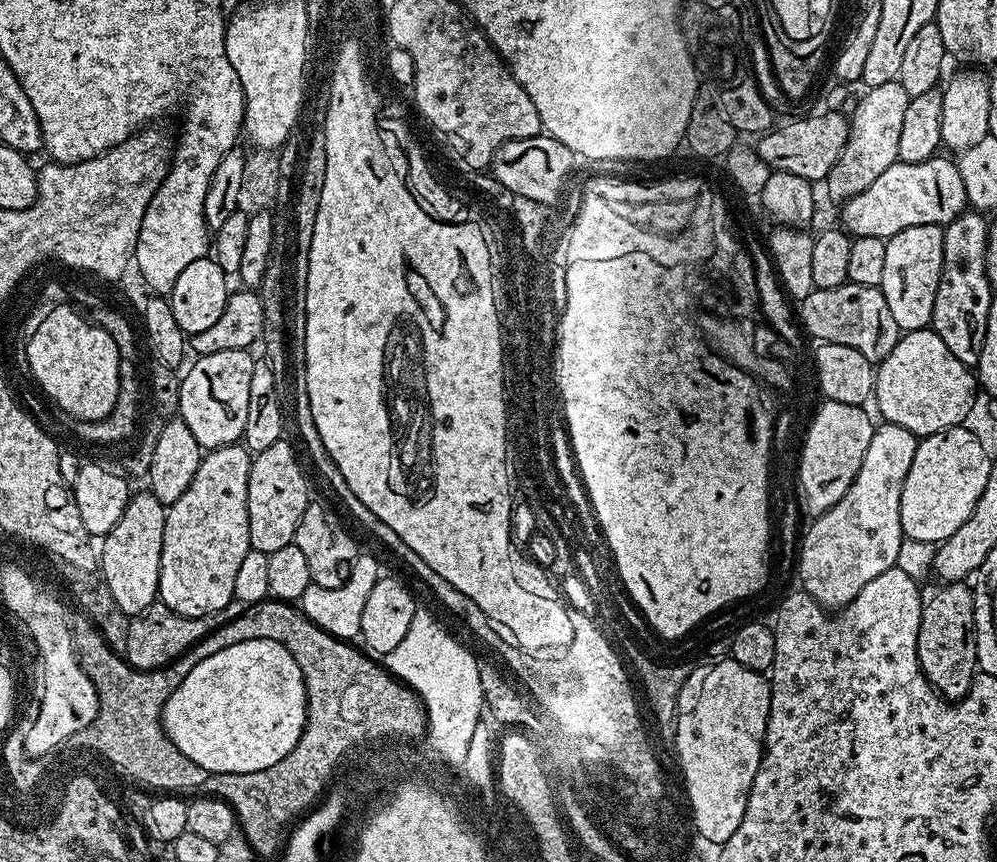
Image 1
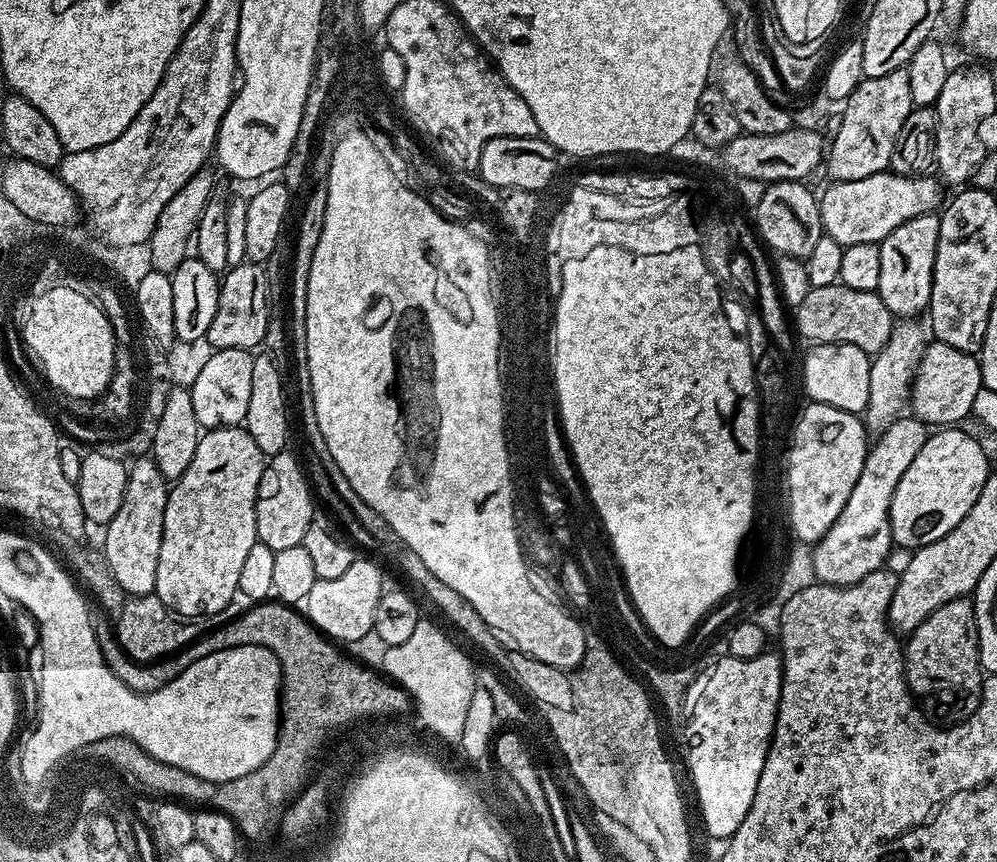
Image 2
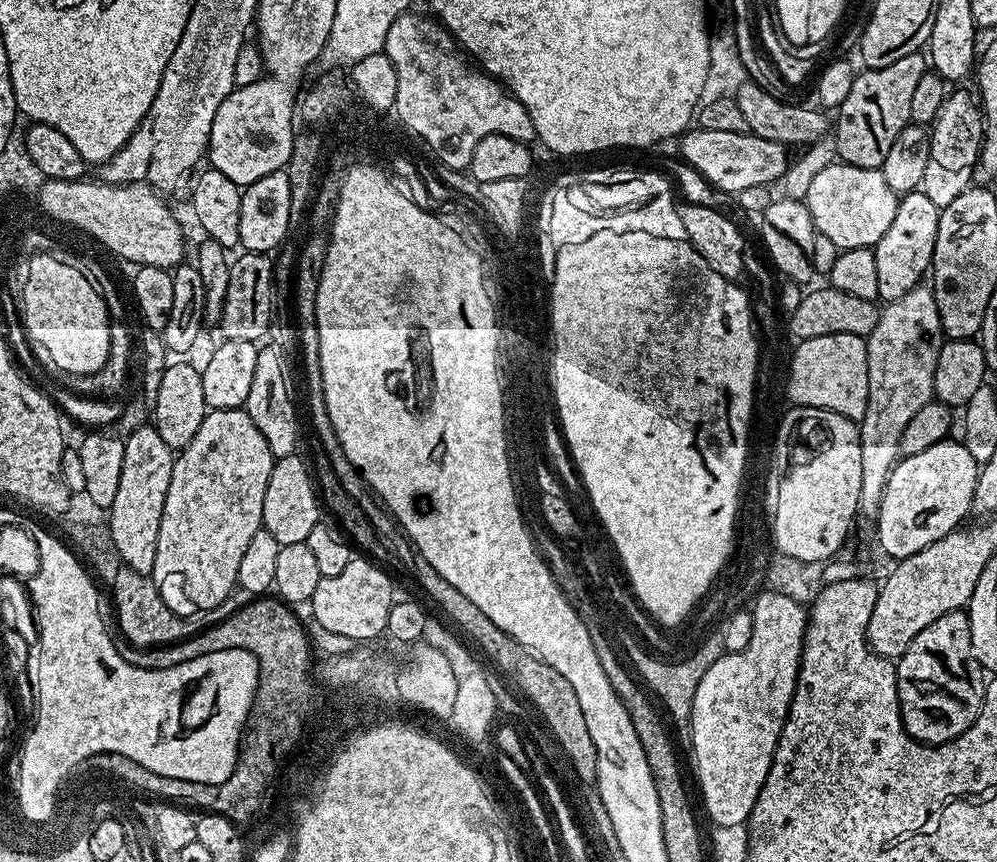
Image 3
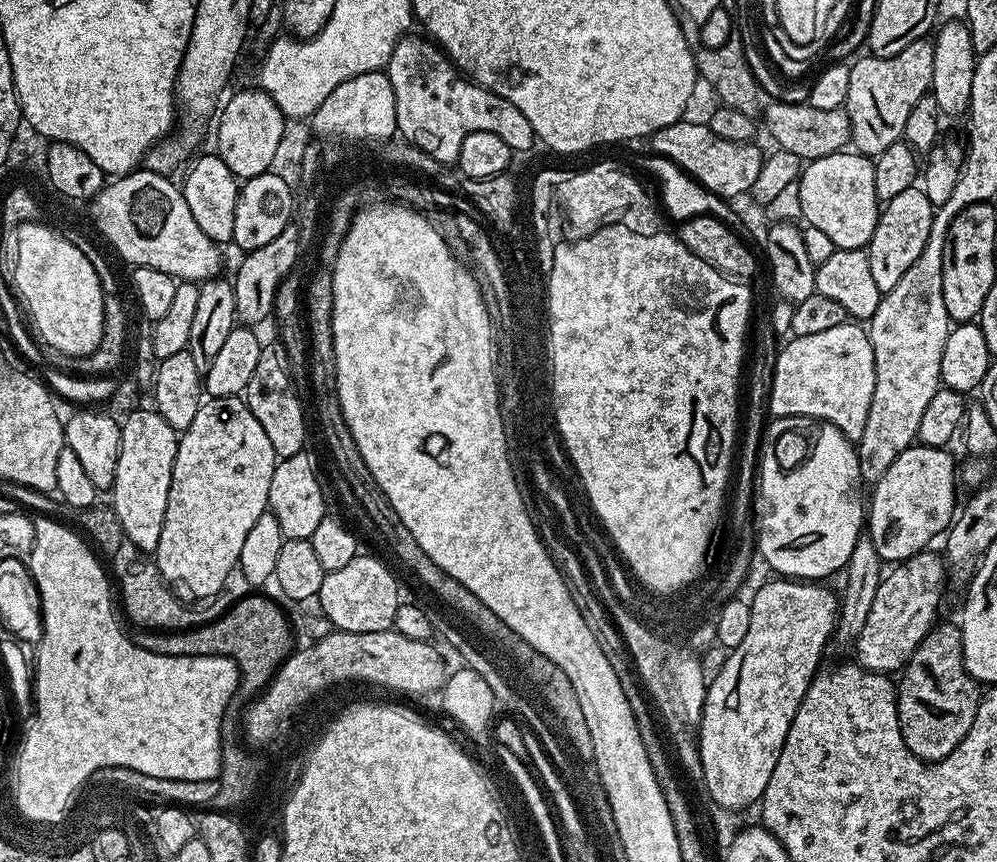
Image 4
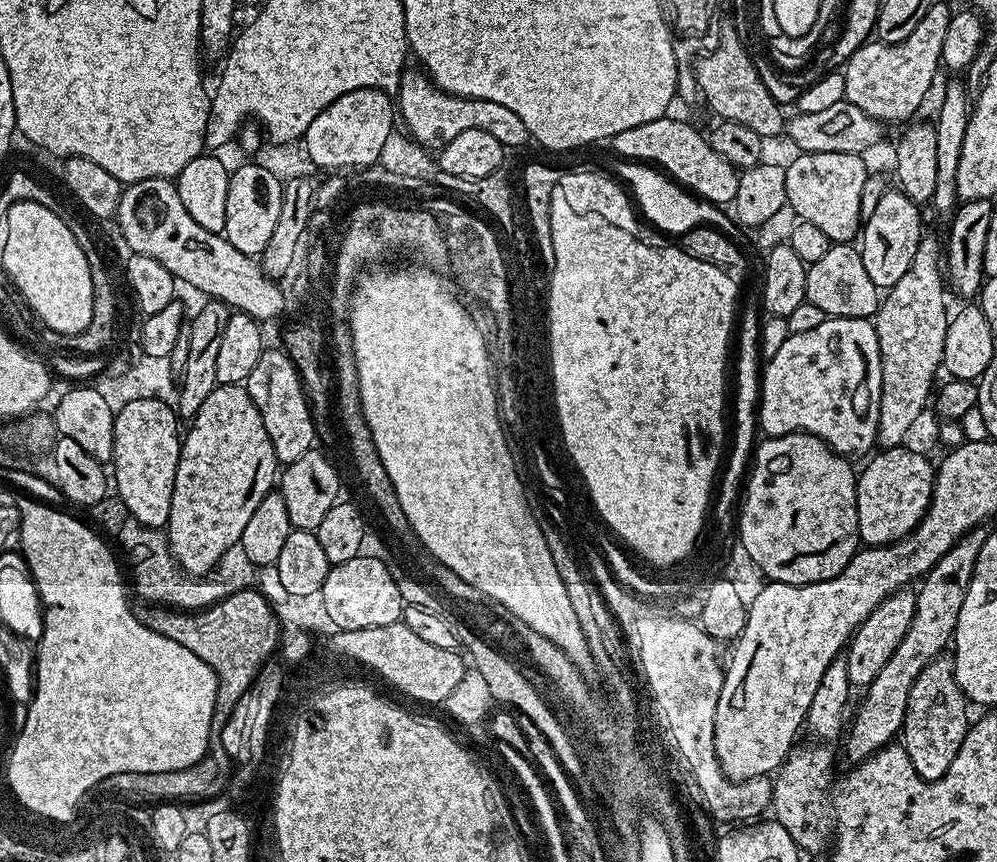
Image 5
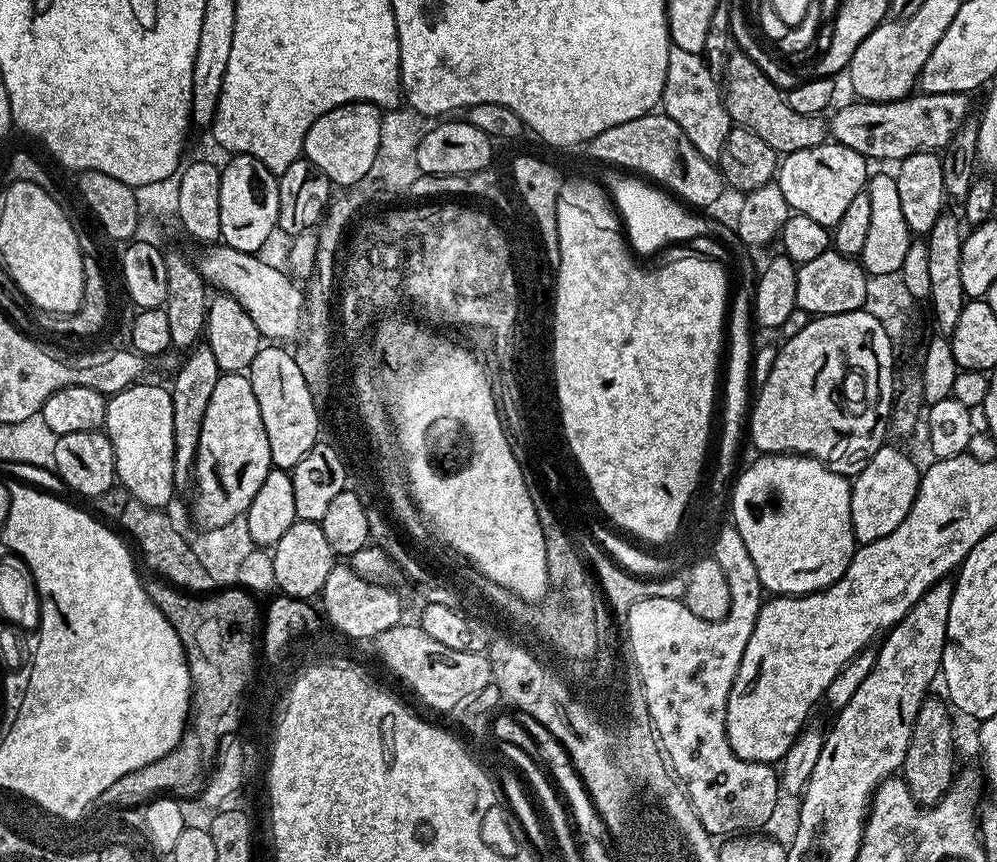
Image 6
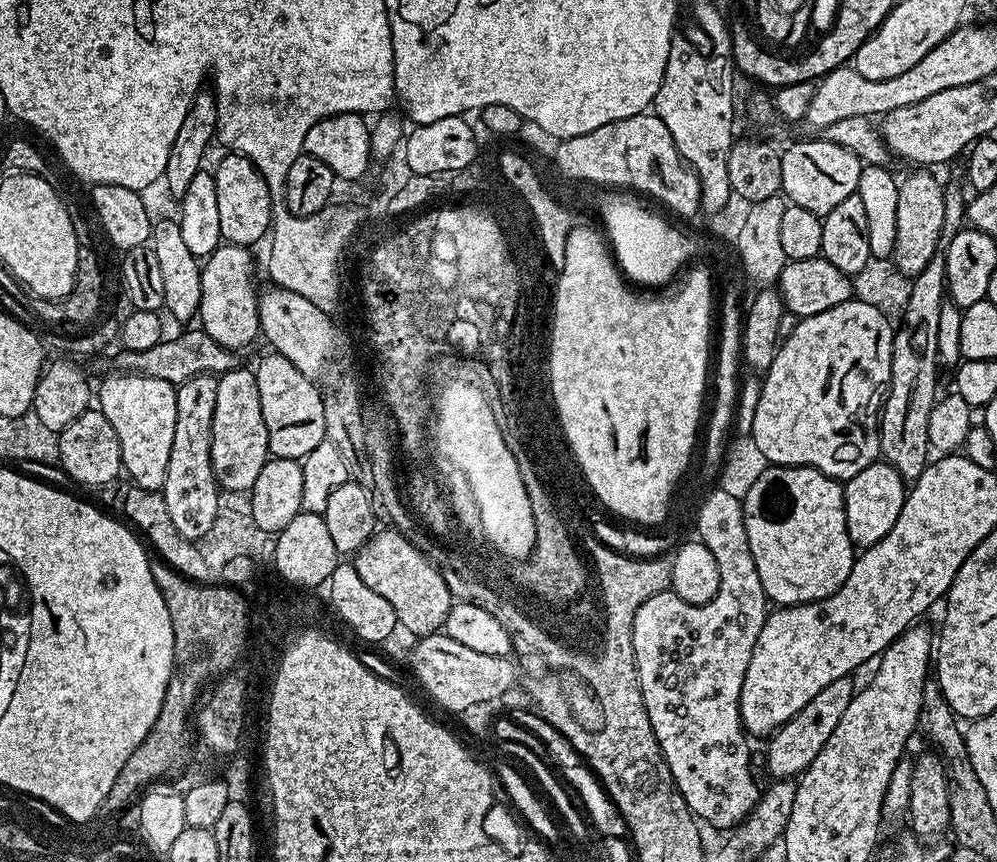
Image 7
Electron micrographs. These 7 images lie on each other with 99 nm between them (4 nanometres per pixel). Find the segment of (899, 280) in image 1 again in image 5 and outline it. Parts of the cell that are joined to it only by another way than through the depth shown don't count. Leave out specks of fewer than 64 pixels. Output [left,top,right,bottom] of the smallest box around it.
[858,190,922,290]

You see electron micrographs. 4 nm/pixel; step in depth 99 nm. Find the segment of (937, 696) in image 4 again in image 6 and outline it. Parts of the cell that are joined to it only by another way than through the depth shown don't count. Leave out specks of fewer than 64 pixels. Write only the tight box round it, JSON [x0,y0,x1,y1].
[902,698,958,806]

